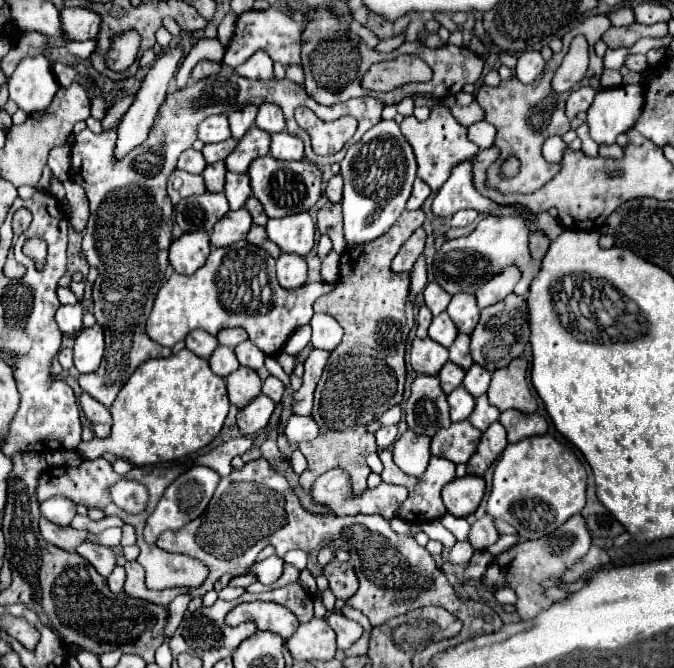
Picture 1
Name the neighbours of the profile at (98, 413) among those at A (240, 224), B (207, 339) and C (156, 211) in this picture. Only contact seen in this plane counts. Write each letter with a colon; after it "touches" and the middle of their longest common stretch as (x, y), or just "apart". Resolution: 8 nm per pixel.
A: apart
B: apart
C: touches (96, 399)

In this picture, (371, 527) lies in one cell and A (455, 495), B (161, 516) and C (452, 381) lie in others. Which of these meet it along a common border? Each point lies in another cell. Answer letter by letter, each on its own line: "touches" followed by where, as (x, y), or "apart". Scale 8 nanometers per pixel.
A: apart
B: touches (190, 520)
C: apart

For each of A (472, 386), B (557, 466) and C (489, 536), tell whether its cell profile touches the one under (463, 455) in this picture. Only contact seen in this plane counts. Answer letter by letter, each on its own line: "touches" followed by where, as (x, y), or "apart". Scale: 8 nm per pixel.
A: apart
B: apart
C: apart

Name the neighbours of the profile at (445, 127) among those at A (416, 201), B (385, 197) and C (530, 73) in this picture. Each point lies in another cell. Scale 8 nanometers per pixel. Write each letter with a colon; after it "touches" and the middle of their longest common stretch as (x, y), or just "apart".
A: touches (425, 182)
B: touches (411, 147)
C: apart

